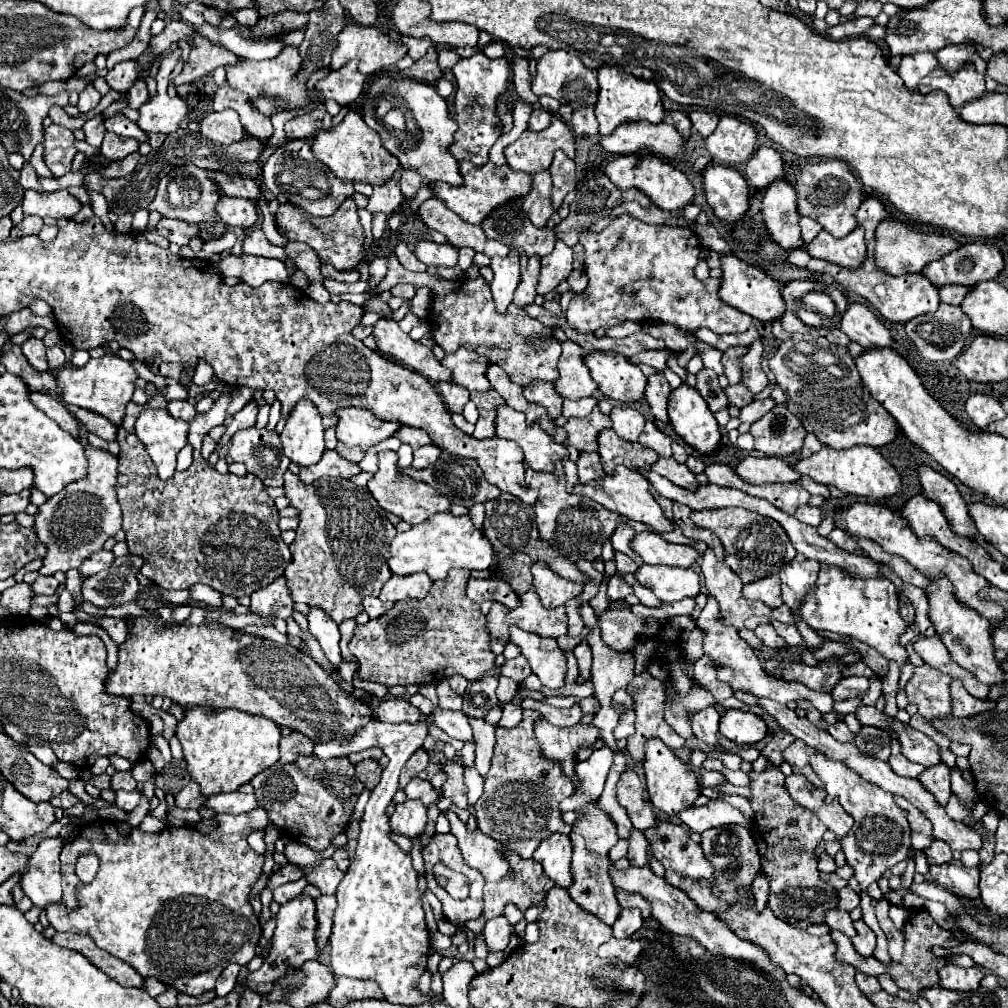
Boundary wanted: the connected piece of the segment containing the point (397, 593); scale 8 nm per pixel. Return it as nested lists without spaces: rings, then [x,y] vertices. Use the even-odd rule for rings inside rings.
[[[420,572],[420,574],[410,574],[410,576],[398,576],[392,574],[392,578],[382,586],[380,592],[380,600],[388,600],[388,602],[398,602],[398,600],[406,600],[406,598],[424,598],[428,594],[432,586],[432,580]]]

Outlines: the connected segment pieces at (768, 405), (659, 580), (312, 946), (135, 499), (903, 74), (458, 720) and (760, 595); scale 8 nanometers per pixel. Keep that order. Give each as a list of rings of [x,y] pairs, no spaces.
[[[768,398],[768,400],[754,400],[752,404],[740,408],[740,422],[754,424],[756,420],[760,420],[772,408],[774,408],[774,400],[772,398]]]
[[[648,566],[638,568],[636,578],[642,586],[650,588],[658,600],[670,604],[686,596],[696,596],[700,592],[698,574],[692,568],[674,566]]]
[[[298,896],[286,904],[280,906],[280,912],[276,914],[276,930],[272,936],[272,946],[268,958],[262,962],[262,968],[256,972],[250,972],[246,986],[254,988],[262,996],[266,996],[272,990],[274,980],[278,980],[282,974],[286,974],[290,968],[300,968],[306,960],[318,960],[320,950],[316,944],[316,904],[308,896]]]
[[[118,426],[116,440],[120,444],[116,492],[124,512],[122,530],[126,532],[130,552],[146,558],[142,574],[148,580],[166,590],[184,590],[202,582],[222,594],[242,598],[284,574],[284,568],[292,556],[286,542],[280,538],[278,510],[274,508],[274,502],[270,502],[270,496],[266,494],[258,476],[248,474],[240,478],[234,474],[220,474],[202,458],[201,448],[194,450],[192,446],[192,466],[184,472],[178,472],[178,476],[176,472],[170,480],[160,480],[148,452],[144,452],[144,446],[134,434]]]
[[[918,52],[912,56],[904,56],[900,66],[898,66],[898,76],[904,80],[908,90],[916,90],[918,82],[928,76],[938,66],[936,54],[932,52]]]
[[[434,710],[434,722],[438,728],[442,728],[452,740],[460,740],[460,742],[472,742],[476,744],[472,726],[468,722],[468,716],[462,710]]]
[[[778,574],[766,576],[764,580],[756,580],[752,584],[744,586],[744,598],[748,600],[760,600],[770,608],[778,608],[782,606],[782,598],[780,598],[780,578]]]

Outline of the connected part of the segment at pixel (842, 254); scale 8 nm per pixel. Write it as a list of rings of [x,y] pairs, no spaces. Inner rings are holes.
[[[858,226],[844,238],[832,238],[826,230],[822,230],[816,240],[812,240],[806,250],[822,258],[826,262],[844,266],[844,268],[858,268],[866,258],[866,242],[864,242],[864,228]]]

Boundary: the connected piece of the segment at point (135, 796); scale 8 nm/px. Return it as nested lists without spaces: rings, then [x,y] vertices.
[[[120,790],[120,792],[116,792],[116,806],[124,812],[130,812],[140,804],[140,798],[142,798],[140,790],[132,790],[132,792]]]

